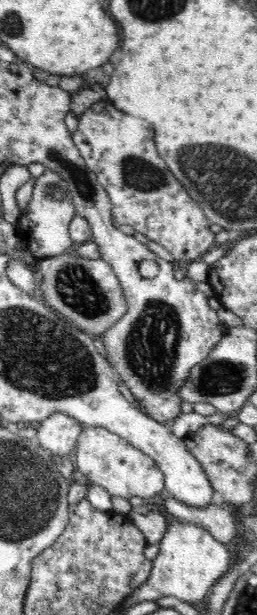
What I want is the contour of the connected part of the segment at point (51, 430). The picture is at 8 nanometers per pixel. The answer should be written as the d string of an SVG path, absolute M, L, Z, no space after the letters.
M54 413L36 424L36 442L52 455L71 456L84 426L64 413Z

